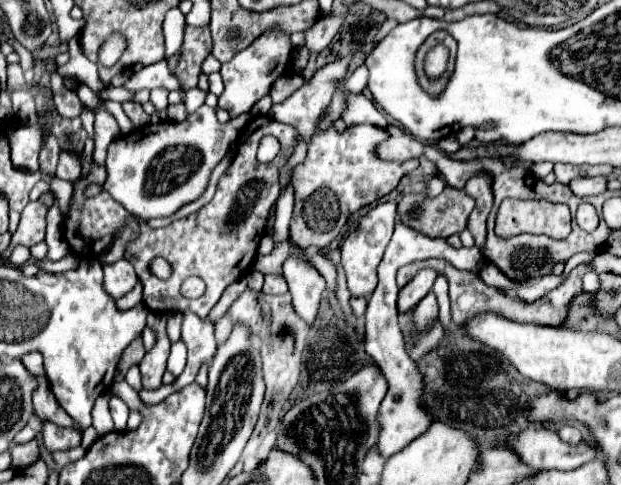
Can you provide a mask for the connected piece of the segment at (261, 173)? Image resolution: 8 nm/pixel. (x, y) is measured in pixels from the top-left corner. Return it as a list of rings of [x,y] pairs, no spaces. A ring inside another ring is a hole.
[[[253,116],[247,122],[247,128],[243,128],[243,132],[239,134],[235,160],[221,176],[217,184],[217,192],[209,204],[205,204],[195,214],[159,230],[151,230],[143,220],[135,218],[139,224],[139,236],[137,240],[125,244],[125,260],[133,264],[139,280],[143,282],[143,290],[145,290],[143,302],[149,310],[153,312],[191,310],[205,320],[209,310],[221,298],[223,290],[251,268],[261,234],[265,234],[265,222],[269,210],[279,198],[279,168],[287,162],[287,158],[291,156],[297,144],[295,134],[297,130],[293,126],[271,120],[271,116],[257,116],[257,118]],[[267,134],[279,140],[281,152],[269,164],[259,164],[255,158],[257,144]],[[157,256],[163,256],[173,268],[167,280],[159,280],[149,270],[149,262]],[[189,276],[199,276],[207,284],[205,294],[197,300],[187,300],[179,292],[181,282]]]

